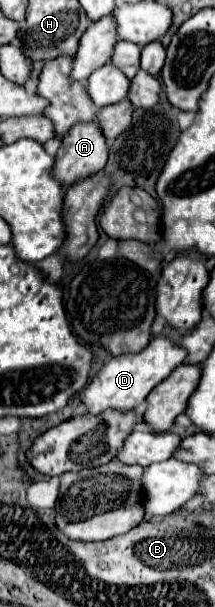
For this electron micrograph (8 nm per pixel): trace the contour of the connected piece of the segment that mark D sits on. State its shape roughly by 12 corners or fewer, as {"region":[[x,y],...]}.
{"region":[[167,336],[111,358],[81,392],[89,414],[135,410],[187,358]]}

